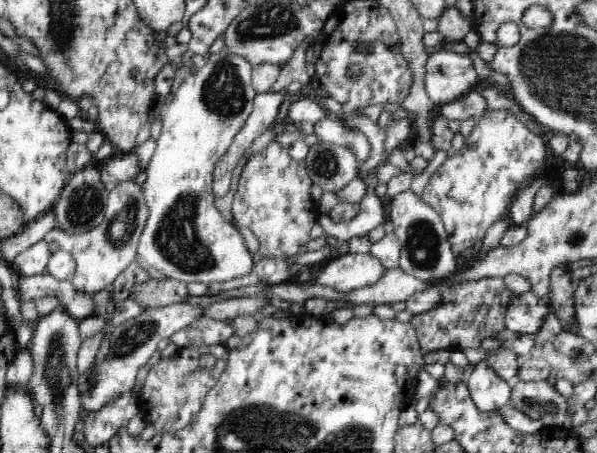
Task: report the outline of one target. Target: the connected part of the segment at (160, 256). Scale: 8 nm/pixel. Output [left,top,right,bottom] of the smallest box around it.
[138,47,257,283]

